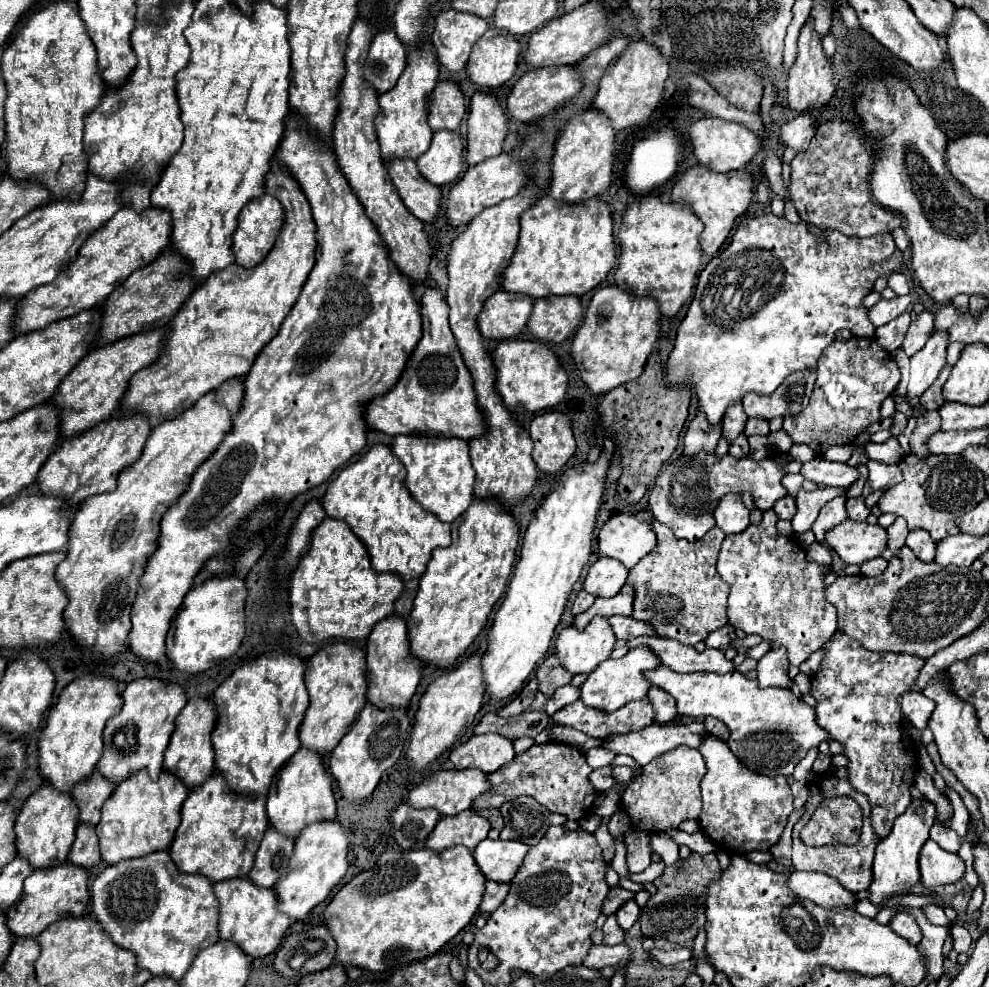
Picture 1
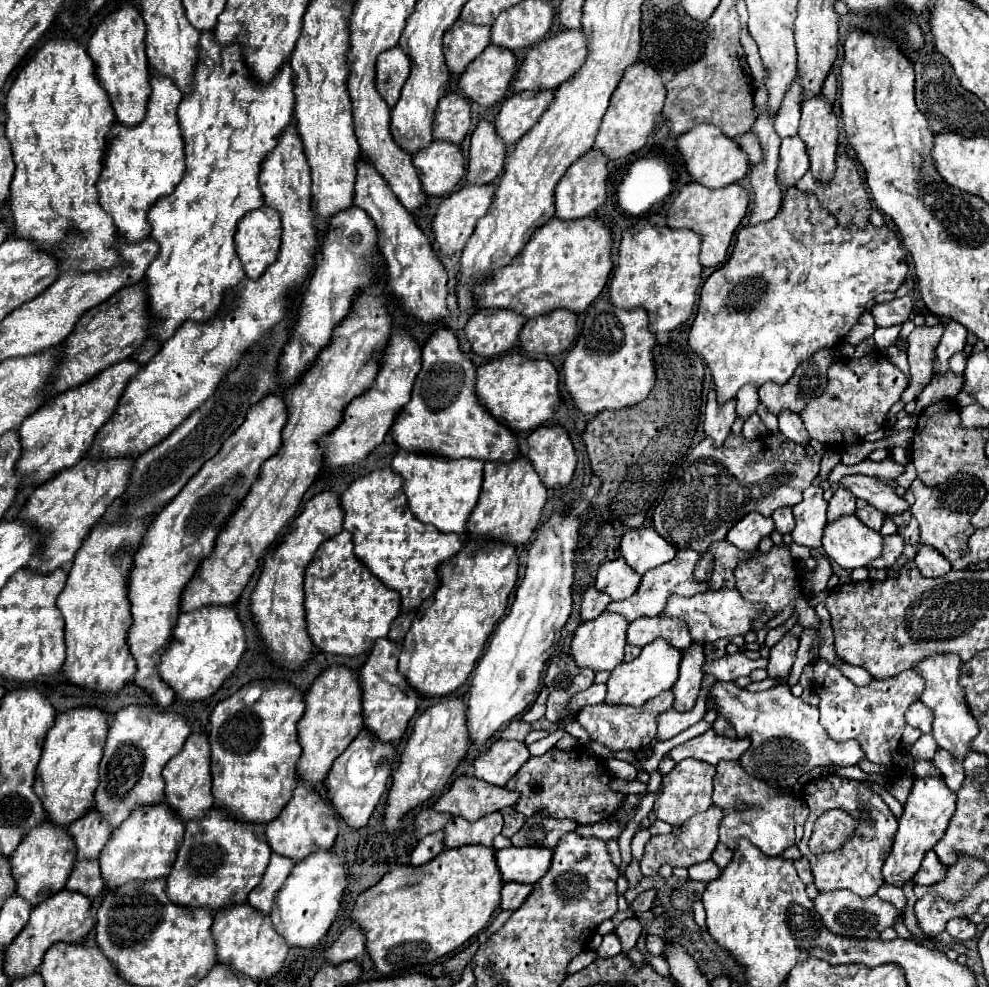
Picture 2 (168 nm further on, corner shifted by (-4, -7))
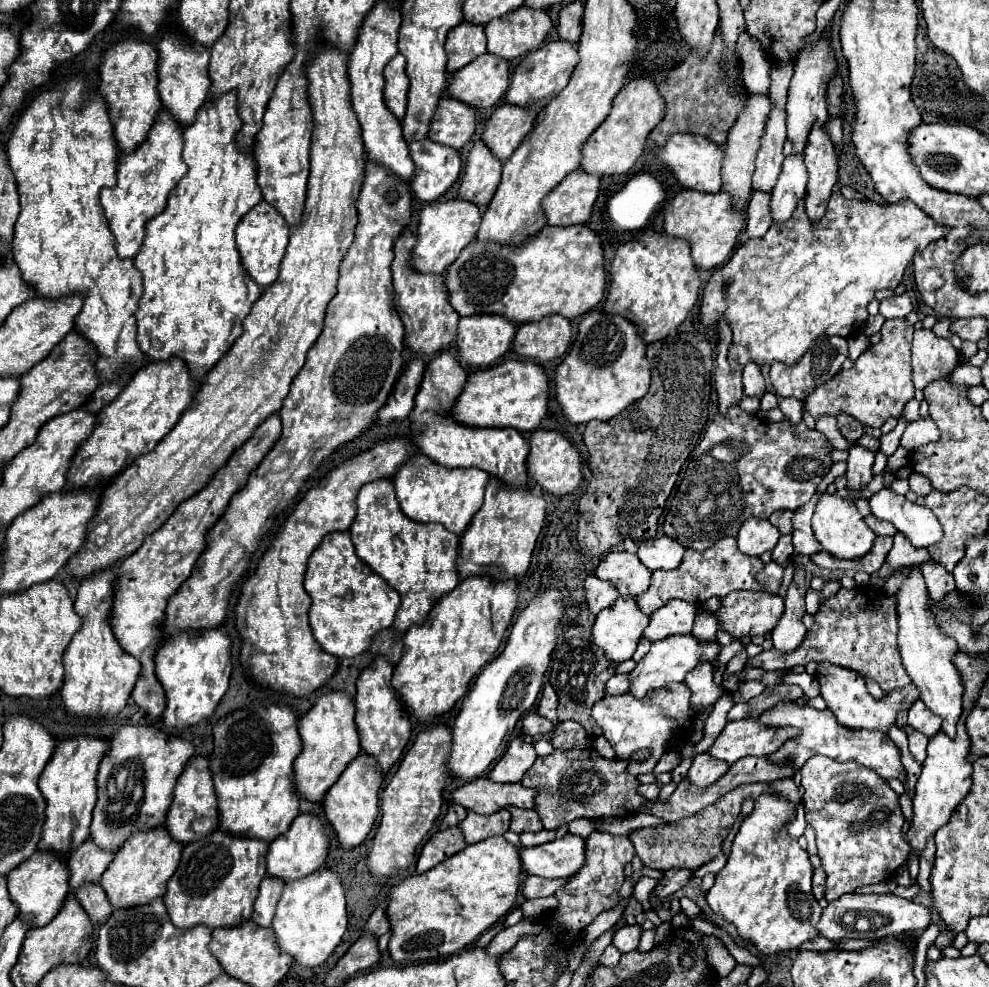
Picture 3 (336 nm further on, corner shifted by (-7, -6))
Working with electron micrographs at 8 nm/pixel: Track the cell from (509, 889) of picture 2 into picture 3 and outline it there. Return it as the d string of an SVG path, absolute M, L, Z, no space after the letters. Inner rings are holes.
M527 877L521 883L521 895L525 899L537 899L537 897L549 897L553 895L559 887L565 885L567 879L543 879L543 877Z

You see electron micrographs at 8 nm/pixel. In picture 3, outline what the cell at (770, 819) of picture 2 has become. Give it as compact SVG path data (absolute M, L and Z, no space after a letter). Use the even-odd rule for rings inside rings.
M799 805L797 815L785 825L785 829L787 829L787 833L789 833L793 839L799 839L799 837L803 835L803 831L805 831L805 825L807 825L807 821L805 815L803 815L803 809L801 809L801 805Z

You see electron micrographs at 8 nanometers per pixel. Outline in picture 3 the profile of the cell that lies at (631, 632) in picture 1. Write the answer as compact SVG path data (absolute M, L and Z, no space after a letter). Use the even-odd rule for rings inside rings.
M669 601L649 617L649 625L643 631L643 637L649 641L659 641L669 635L687 635L693 629L697 607L685 601Z

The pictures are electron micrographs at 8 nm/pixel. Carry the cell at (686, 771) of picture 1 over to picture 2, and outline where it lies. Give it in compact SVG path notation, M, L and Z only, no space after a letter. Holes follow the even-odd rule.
M686 758L682 762L678 762L672 768L672 772L662 778L662 794L658 796L658 800L654 804L654 812L656 812L658 820L664 820L672 826L680 826L690 816L710 808L712 806L712 778L716 774L714 770L716 768L710 766L708 762L700 762L694 758Z

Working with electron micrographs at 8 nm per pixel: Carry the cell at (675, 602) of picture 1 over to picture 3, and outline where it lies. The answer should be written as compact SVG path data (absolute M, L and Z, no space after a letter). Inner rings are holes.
M731 591L727 597L719 601L717 611L709 611L709 613L717 619L717 625L735 639L741 639L743 635L749 637L765 635L777 625L779 617L783 615L783 597L763 593L763 591Z

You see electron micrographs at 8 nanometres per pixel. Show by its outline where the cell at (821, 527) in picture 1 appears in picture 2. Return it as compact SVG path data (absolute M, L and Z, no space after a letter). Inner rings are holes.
M840 486L828 502L828 522L838 520L840 516L854 514L854 508L856 508L856 496L848 488Z

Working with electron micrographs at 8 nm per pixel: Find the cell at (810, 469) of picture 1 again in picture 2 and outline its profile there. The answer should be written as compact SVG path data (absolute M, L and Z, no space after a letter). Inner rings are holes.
M860 474L858 476L846 476L846 478L842 478L840 486L850 488L856 498L866 500L870 506L874 506L876 510L880 510L888 516L902 514L910 508L910 504L894 492L892 484L886 484L878 478L860 476Z

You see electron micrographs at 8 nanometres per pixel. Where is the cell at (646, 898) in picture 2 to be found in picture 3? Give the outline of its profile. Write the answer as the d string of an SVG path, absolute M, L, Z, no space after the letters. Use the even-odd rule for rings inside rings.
M671 869L665 873L663 881L657 883L653 895L659 899L665 899L673 895L677 889L681 889L689 879L691 879L691 869Z

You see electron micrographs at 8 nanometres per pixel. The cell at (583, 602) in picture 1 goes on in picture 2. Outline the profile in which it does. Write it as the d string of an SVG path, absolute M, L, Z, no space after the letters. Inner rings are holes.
M588 586L586 592L582 594L582 606L580 606L580 614L582 614L582 620L588 622L588 620L594 620L598 614L602 614L606 610L606 606L610 604L612 600L608 598L608 594L596 590L594 586Z

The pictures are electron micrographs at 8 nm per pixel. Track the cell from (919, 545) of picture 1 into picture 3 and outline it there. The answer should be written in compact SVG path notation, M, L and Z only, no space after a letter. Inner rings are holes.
M925 561L923 565L919 565L919 569L925 577L931 599L941 599L943 595L955 589L953 575L947 569L943 569L943 565L937 565L937 561Z

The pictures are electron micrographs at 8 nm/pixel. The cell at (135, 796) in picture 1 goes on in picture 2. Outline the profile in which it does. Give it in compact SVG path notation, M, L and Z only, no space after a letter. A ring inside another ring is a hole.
M166 802L132 810L132 816L112 832L108 844L100 854L100 868L106 888L114 890L126 882L168 876L176 860L176 852L182 846L182 838L184 824L176 818L176 812Z

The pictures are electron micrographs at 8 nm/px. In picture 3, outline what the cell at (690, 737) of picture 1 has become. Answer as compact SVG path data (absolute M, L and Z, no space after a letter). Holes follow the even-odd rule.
M755 719L731 721L713 741L707 755L731 765L745 755L773 753L791 733L795 733L795 729L763 729L763 725L755 725Z

